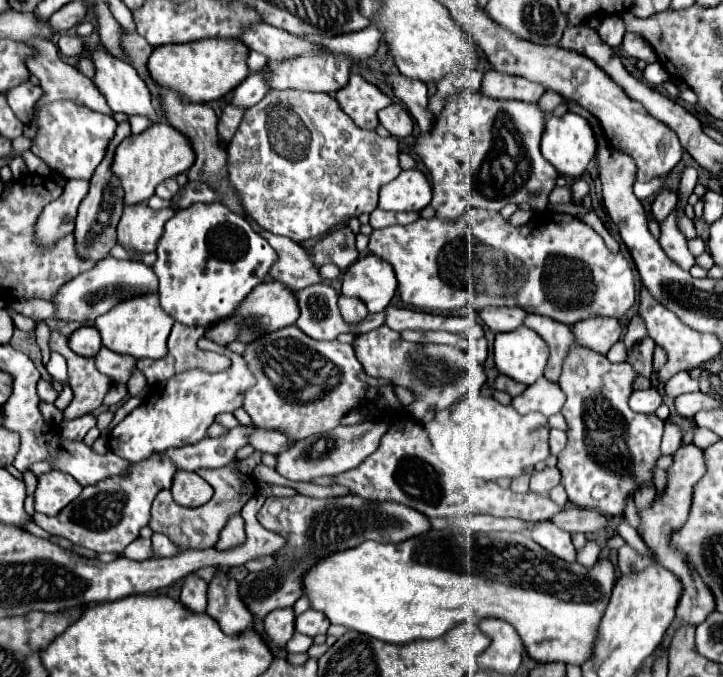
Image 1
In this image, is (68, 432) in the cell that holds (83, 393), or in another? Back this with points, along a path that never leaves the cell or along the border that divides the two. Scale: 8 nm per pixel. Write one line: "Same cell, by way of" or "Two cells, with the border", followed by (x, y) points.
Two cells, with the border (63, 421), (67, 422), (70, 420), (75, 420), (76, 418), (80, 418), (80, 416), (84, 416), (84, 414), (96, 413)

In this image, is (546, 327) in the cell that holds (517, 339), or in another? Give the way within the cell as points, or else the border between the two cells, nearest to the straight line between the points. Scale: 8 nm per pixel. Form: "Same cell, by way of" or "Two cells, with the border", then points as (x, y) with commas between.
Two cells, with the border (523, 325), (537, 332), (540, 338), (548, 345), (549, 358), (544, 368), (544, 377)

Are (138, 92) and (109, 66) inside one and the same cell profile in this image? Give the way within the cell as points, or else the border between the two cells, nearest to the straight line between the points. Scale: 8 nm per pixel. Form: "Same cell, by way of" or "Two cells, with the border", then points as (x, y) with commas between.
Same cell, by way of (130, 79), (116, 74)

